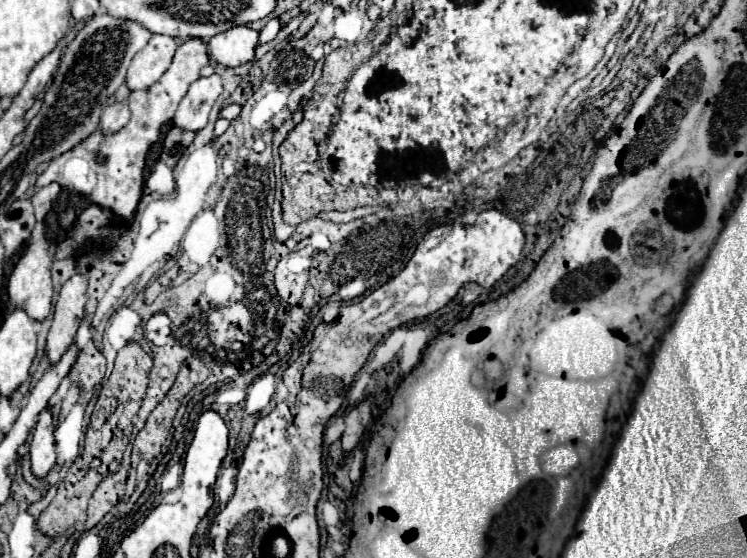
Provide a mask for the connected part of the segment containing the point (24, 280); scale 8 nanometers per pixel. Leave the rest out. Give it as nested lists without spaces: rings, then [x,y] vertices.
[[[39,222],[29,240],[27,240],[27,246],[23,248],[19,260],[15,262],[15,268],[7,280],[7,292],[9,292],[9,300],[13,306],[23,306],[25,312],[41,322],[45,320],[45,316],[49,314],[51,310],[51,298],[53,298],[53,284],[51,284],[51,262],[53,262],[53,256],[51,256],[51,240],[45,236],[45,226]]]

